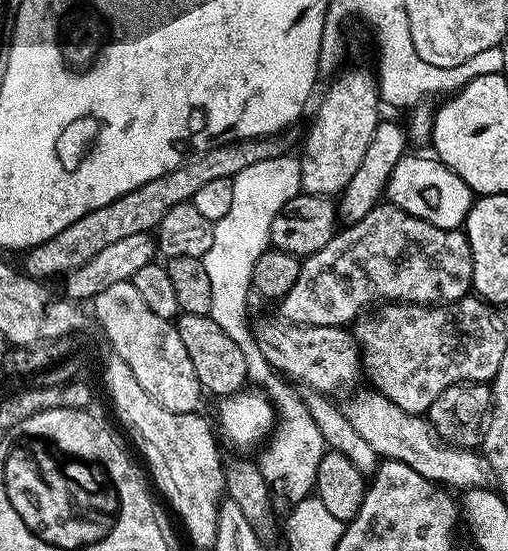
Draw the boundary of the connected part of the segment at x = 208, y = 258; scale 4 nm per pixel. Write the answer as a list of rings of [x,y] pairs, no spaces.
[[[284,154],[265,158],[265,162],[253,162],[253,166],[245,166],[241,174],[233,177],[233,203],[230,210],[226,212],[225,218],[214,221],[213,242],[210,243],[209,250],[202,256],[203,265],[209,274],[209,291],[213,293],[213,306],[211,307],[211,317],[237,346],[241,346],[243,351],[248,351],[253,344],[253,336],[247,326],[247,299],[253,296],[251,279],[253,278],[253,266],[257,263],[257,258],[269,247],[271,243],[271,226],[273,218],[294,196],[301,192],[301,166],[298,155]]]

